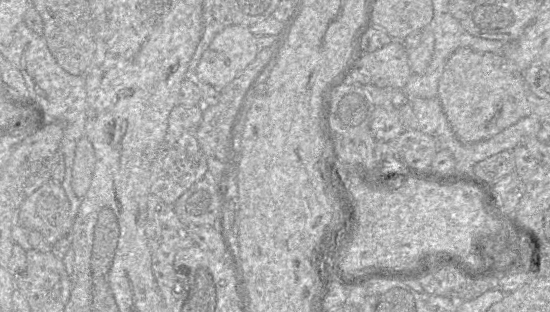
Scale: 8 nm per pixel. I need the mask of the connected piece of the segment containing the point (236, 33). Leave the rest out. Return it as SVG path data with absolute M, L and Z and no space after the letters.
M230 25L215 36L195 70L195 80L199 84L208 84L221 90L233 81L255 59L259 52L256 37L250 32L249 27Z

